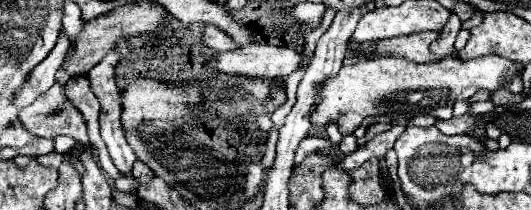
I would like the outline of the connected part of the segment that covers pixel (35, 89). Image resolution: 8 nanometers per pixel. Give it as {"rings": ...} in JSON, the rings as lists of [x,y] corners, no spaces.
{"rings":[[[60,32],[58,44],[54,46],[54,50],[46,56],[46,60],[42,60],[36,66],[36,72],[32,72],[32,76],[28,76],[28,84],[24,84],[22,92],[16,94],[16,104],[30,106],[40,94],[44,94],[46,90],[52,88],[52,84],[56,82],[54,74],[62,66],[64,56],[68,52],[68,46],[70,46],[70,40],[68,40],[66,32]]]}

